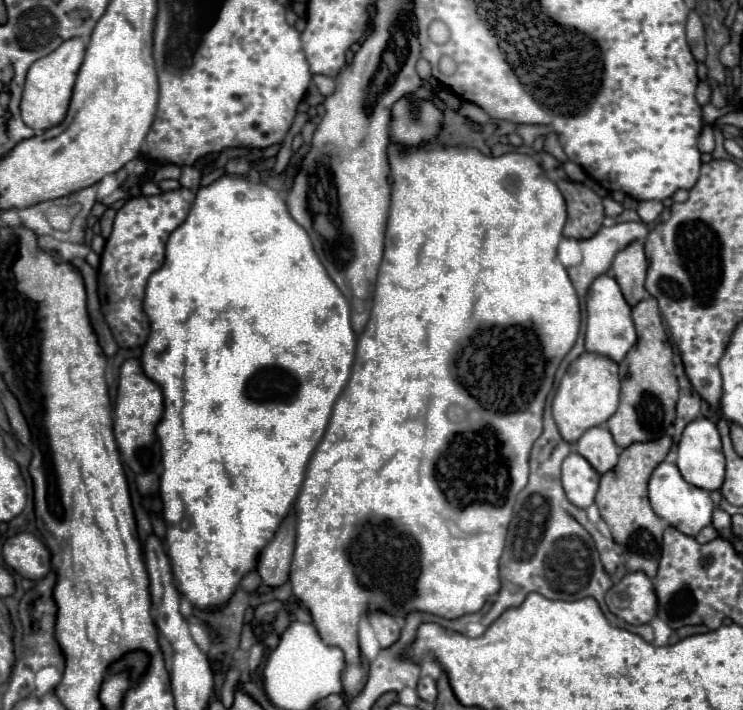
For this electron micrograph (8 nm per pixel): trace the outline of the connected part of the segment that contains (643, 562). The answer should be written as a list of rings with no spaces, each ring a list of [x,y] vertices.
[[[662,435],[656,441],[628,445],[626,449],[622,449],[618,465],[600,477],[600,489],[596,493],[596,505],[600,509],[602,519],[610,527],[614,541],[620,547],[624,547],[624,559],[628,571],[642,571],[650,579],[654,579],[658,569],[662,553],[662,533],[668,527],[668,523],[652,511],[646,487],[650,473],[656,469],[660,461],[664,461],[670,445],[672,439],[668,435]]]

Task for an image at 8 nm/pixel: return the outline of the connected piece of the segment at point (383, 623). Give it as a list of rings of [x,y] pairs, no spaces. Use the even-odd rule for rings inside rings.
[[[370,613],[368,621],[372,625],[372,629],[376,631],[376,637],[380,641],[382,649],[392,647],[398,639],[400,639],[400,623],[396,617],[390,617],[386,613]]]

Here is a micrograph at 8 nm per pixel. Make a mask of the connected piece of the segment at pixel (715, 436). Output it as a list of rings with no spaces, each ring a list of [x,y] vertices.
[[[698,417],[694,421],[690,421],[680,437],[678,443],[678,461],[676,461],[682,477],[690,483],[696,485],[700,489],[706,491],[716,491],[720,489],[722,481],[724,481],[724,453],[722,453],[722,441],[720,441],[720,433],[716,429],[716,425],[706,419],[706,417]]]

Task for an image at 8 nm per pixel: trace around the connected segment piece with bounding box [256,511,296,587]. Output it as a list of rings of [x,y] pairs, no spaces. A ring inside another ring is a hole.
[[[292,511],[282,521],[274,539],[260,553],[256,571],[262,577],[264,585],[280,587],[288,581],[288,571],[290,571],[292,553],[294,553],[294,539],[296,539],[296,523],[294,523],[294,511]]]

